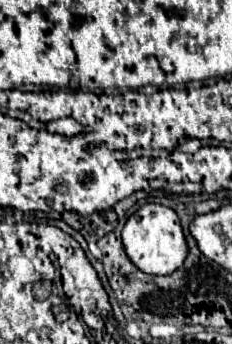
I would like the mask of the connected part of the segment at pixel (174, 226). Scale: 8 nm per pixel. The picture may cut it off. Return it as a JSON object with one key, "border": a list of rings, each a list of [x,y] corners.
{"border":[[[145,204],[141,206],[123,228],[123,246],[129,260],[143,272],[153,276],[171,274],[183,266],[189,246],[181,228],[181,220],[175,210],[161,204]]]}

